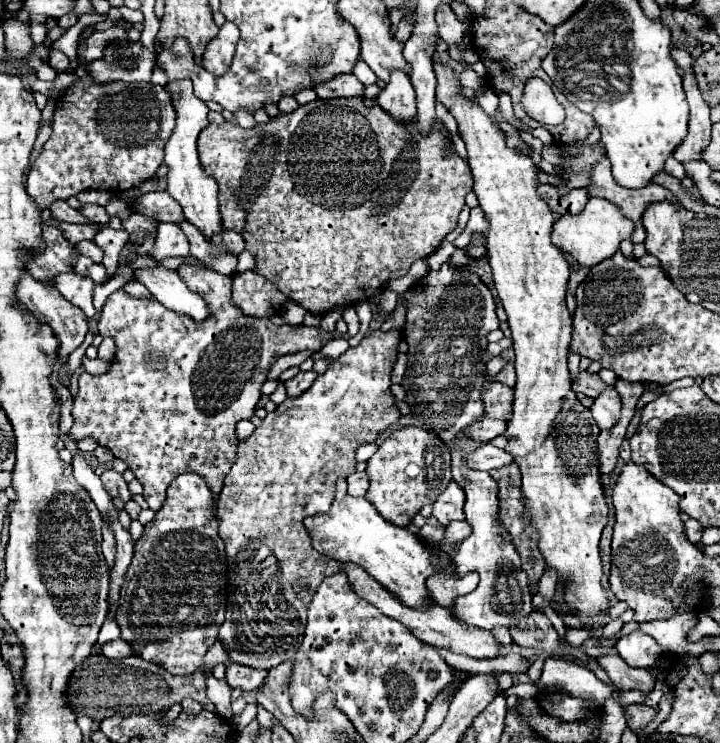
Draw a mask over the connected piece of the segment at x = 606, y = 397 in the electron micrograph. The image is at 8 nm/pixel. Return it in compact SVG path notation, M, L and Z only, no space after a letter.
M608 385L598 397L594 397L594 403L590 407L596 423L600 429L610 429L620 419L620 397L616 393L614 385Z

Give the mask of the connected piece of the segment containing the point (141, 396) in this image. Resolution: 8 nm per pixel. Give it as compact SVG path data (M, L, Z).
M182 263L178 275L186 285L204 295L212 315L196 323L188 315L174 313L156 301L136 299L124 289L114 291L102 309L98 321L98 331L102 337L112 337L116 341L116 357L110 369L100 377L88 377L86 371L78 377L78 395L74 397L74 425L70 437L80 441L82 437L94 437L98 445L108 447L114 457L122 459L128 469L144 487L144 499L152 511L162 507L166 499L166 487L182 471L198 473L206 479L212 493L218 495L222 489L224 475L230 471L236 459L236 423L240 419L250 419L254 415L256 403L260 399L260 387L266 381L266 371L276 361L278 355L296 351L320 351L322 337L316 327L290 327L272 325L270 319L254 319L242 315L242 311L230 305L232 279L206 269L196 263Z

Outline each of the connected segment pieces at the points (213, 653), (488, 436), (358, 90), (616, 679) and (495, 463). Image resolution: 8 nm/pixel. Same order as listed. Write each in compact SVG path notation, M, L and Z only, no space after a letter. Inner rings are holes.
M216 641L204 655L204 669L212 671L218 663L228 663L228 661L230 661L230 657L228 657L226 647L222 647L222 641Z
M482 417L480 421L476 421L474 425L470 425L466 429L466 435L470 439L474 439L474 441L492 441L494 437L502 435L504 431L506 431L506 421Z
M334 75L334 79L328 79L326 83L314 83L314 91L322 99L332 97L354 97L362 95L364 85L354 75Z
M614 649L608 655L598 657L598 661L618 689L626 689L626 691L638 689L648 695L648 687L656 685L656 679L652 679L652 673L648 669L628 667L628 663L622 661Z
M492 443L476 449L474 453L470 453L466 457L468 465L472 469L482 469L482 471L490 471L490 469L498 469L504 465L510 465L514 461L514 457L508 451L502 451L498 447L494 447Z

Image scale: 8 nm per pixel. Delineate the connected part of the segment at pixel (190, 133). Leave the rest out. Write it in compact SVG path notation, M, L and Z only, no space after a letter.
M172 79L166 83L166 91L172 95L172 103L176 109L176 129L166 143L166 155L164 161L168 165L168 191L174 195L174 199L182 205L182 211L186 219L196 225L206 237L212 237L212 233L220 227L220 213L218 213L218 185L216 181L206 173L198 159L196 139L204 127L208 127L208 107L204 101L200 101L192 93L190 79Z

